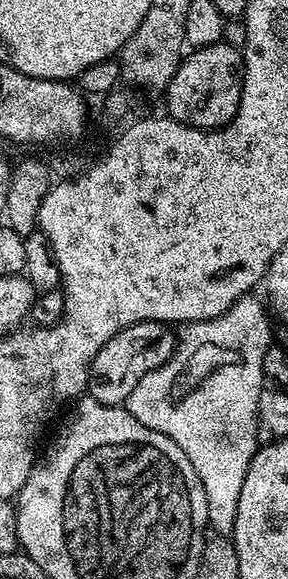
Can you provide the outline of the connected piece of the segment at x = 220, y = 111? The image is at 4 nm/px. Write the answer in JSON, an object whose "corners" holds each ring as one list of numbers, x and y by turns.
{"corners":[[225,41,192,49,167,85,166,113,194,130,218,130,233,120,243,91,243,52]]}

